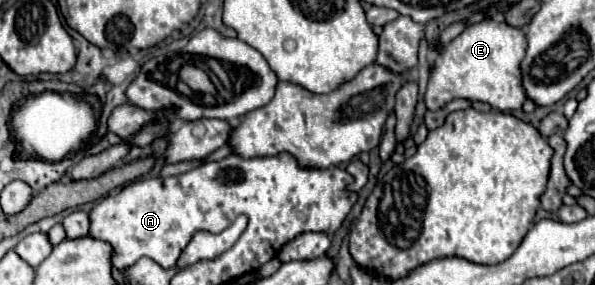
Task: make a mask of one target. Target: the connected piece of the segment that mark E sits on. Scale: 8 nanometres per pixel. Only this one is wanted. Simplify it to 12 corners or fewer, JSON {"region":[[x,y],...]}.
{"region":[[463,29],[431,65],[427,111],[451,99],[523,105],[523,31]]}

